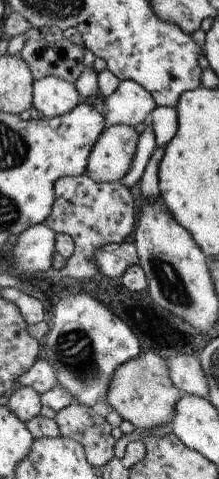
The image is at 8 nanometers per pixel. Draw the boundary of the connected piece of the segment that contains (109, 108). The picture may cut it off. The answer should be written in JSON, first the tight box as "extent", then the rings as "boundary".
{"extent":[100,80,157,128],"boundary":[[[122,80],[115,92],[103,101],[100,111],[107,128],[115,124],[135,127],[149,122],[151,112],[157,106],[151,93],[139,82]]]}

